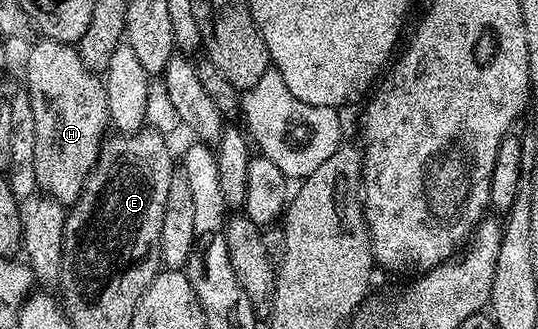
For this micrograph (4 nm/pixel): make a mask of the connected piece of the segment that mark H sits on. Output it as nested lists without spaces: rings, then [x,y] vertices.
[[[44,38],[38,41],[25,60],[24,84],[31,110],[35,110],[35,178],[38,189],[44,195],[54,196],[60,204],[71,206],[79,198],[85,180],[95,166],[97,155],[101,153],[101,145],[107,136],[105,128],[110,127],[107,94],[102,77],[87,70],[74,45]]]

